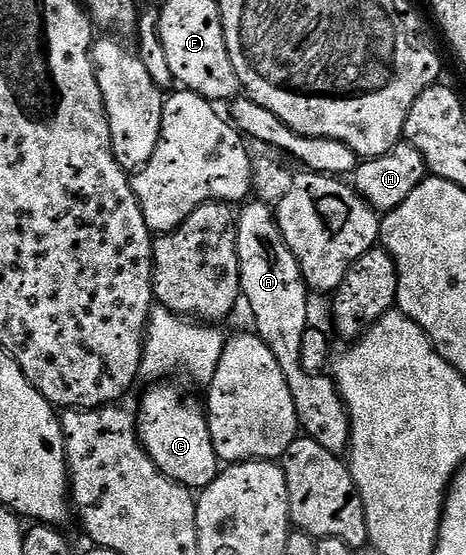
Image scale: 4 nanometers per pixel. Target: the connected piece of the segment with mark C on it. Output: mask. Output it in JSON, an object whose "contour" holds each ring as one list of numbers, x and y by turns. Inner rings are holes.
{"contour":[[154,384,136,409,138,439,148,456,173,482,179,482,191,491,200,492,220,473,220,459,212,444,212,432,206,419,203,403,178,386]]}

